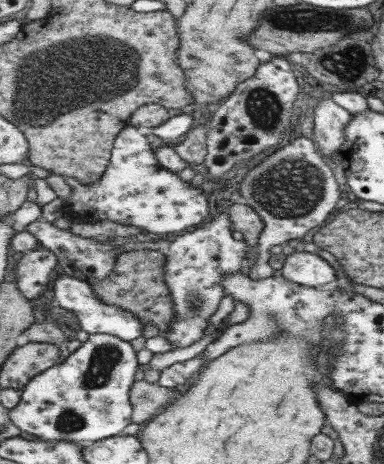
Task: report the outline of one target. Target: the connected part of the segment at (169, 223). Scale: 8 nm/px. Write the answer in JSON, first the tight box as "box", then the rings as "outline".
{"box":[63,125,210,235],"outline":[[[135,125],[125,127],[116,138],[110,165],[102,179],[85,185],[69,176],[72,188],[69,198],[63,200],[63,215],[77,215],[73,221],[112,221],[133,225],[145,232],[168,235],[188,231],[210,217],[210,201],[202,187],[194,187],[176,172],[161,165],[150,147],[146,131]]]}

